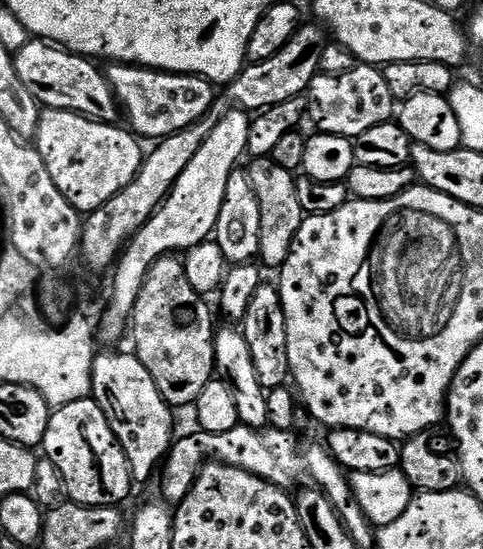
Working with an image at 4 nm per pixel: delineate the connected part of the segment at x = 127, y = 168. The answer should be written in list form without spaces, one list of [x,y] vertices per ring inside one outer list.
[[[42,110],[35,146],[51,173],[51,181],[59,185],[59,193],[77,211],[98,211],[115,193],[119,193],[139,173],[143,158],[138,136],[121,125],[96,123],[70,111]]]

